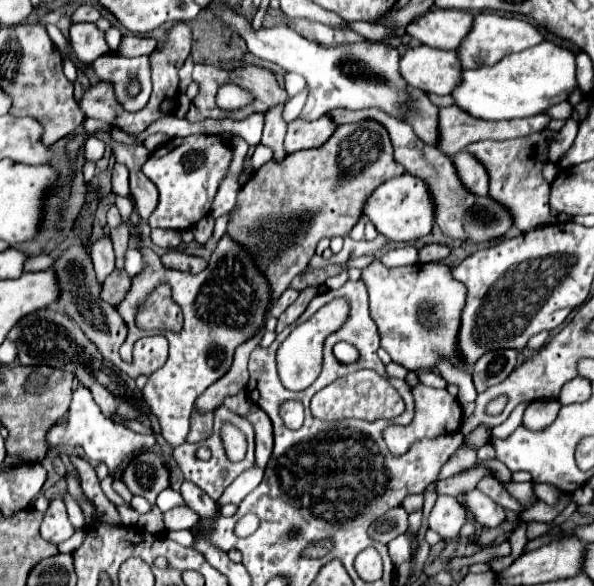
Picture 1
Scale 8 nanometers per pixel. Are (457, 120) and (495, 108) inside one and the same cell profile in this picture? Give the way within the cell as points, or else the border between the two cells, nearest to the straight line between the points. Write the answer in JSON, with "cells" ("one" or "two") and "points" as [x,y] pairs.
{"cells":"two","points":[[454,105],[457,106],[460,110],[466,111],[466,114],[472,115],[474,118],[480,120],[486,119],[486,122],[520,119],[545,113]]}

